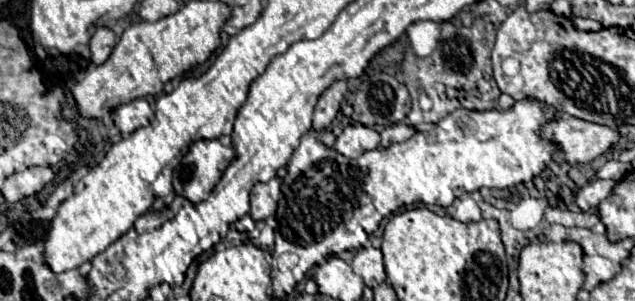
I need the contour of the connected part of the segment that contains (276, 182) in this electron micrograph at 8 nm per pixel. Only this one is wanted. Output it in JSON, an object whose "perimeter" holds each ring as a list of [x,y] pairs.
{"perimeter":[[[272,177],[268,183],[256,183],[254,185],[252,197],[250,197],[250,203],[252,203],[250,215],[254,221],[260,221],[260,219],[274,215],[276,203],[280,197],[280,185],[282,185],[280,177]]]}

